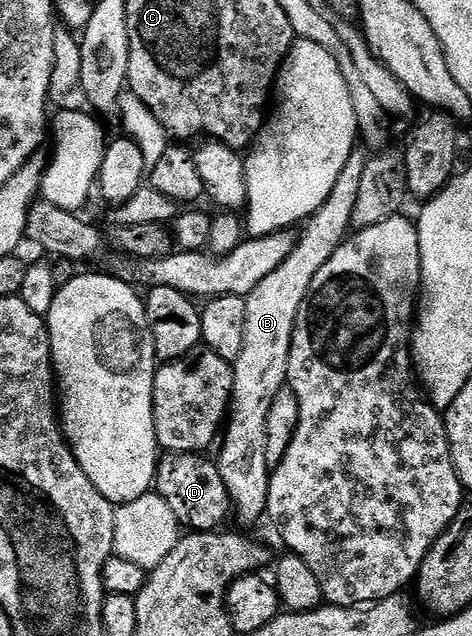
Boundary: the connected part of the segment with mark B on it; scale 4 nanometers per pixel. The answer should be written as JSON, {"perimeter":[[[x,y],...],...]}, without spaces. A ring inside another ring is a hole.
{"perimeter":[[[356,148],[349,156],[345,168],[341,168],[341,176],[337,176],[337,184],[333,184],[333,192],[329,192],[329,200],[321,204],[321,208],[307,219],[301,233],[295,239],[293,252],[289,252],[285,262],[274,269],[271,275],[265,276],[257,288],[246,297],[245,308],[245,344],[241,348],[241,356],[233,364],[235,367],[235,379],[233,380],[233,392],[229,413],[225,419],[225,429],[221,434],[221,445],[218,447],[219,458],[217,465],[221,472],[221,480],[225,480],[225,488],[231,497],[234,517],[239,517],[243,526],[251,526],[260,517],[267,513],[267,497],[269,496],[269,484],[271,483],[272,467],[265,460],[265,420],[269,420],[269,408],[273,405],[273,396],[281,392],[281,388],[287,385],[287,365],[289,364],[289,352],[291,351],[291,337],[297,320],[297,312],[305,300],[305,296],[311,287],[313,276],[321,272],[321,268],[337,252],[342,242],[349,237],[351,217],[353,216],[353,204],[357,204],[357,191],[361,186],[361,176],[365,176],[368,155],[362,154],[362,149]]]}

